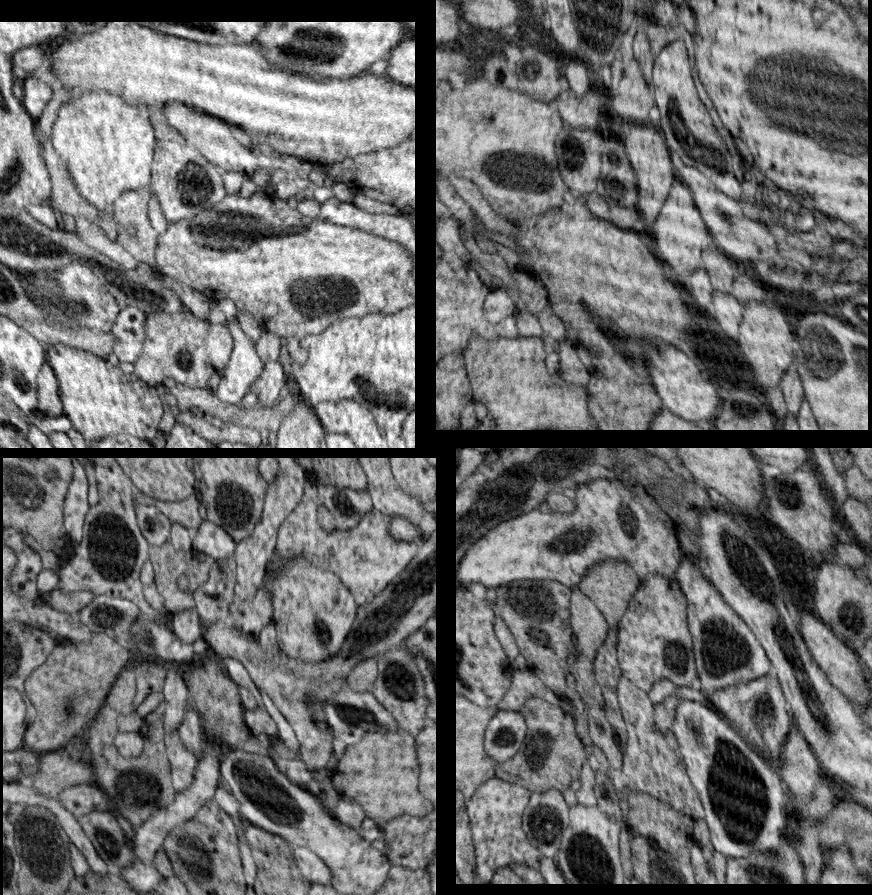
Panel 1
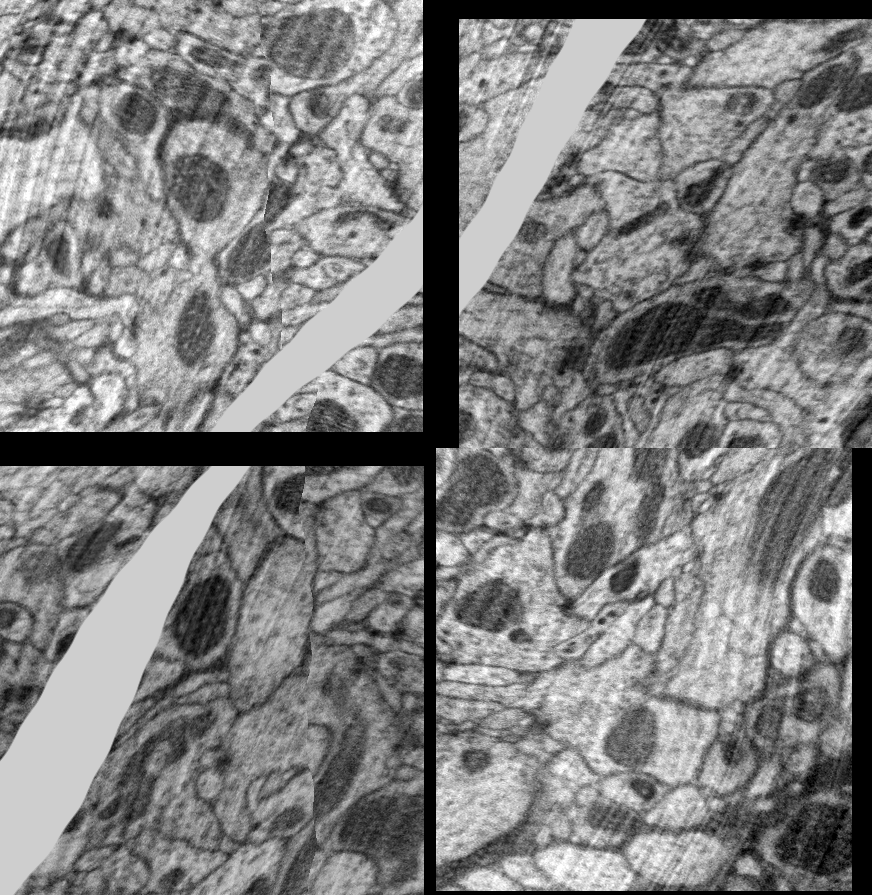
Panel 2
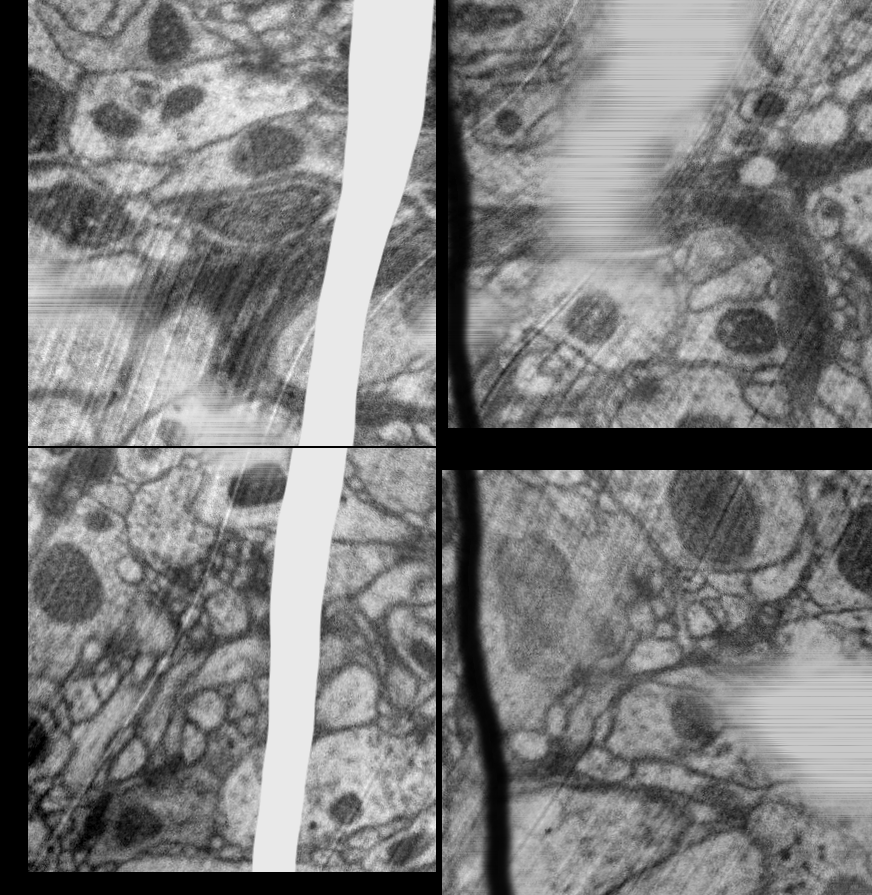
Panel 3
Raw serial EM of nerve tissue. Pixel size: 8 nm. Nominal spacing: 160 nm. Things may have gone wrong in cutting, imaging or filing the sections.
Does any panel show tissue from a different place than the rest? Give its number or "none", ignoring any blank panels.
3

